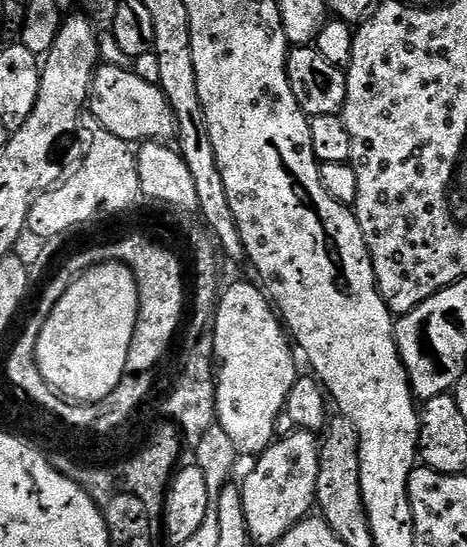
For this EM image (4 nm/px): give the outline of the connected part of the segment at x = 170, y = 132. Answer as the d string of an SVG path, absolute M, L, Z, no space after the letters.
M101 64L92 79L92 93L88 97L87 106L90 111L92 107L92 115L96 118L97 124L106 128L108 132L114 133L120 140L126 140L129 143L167 142L175 136L176 118L165 94L157 84L143 81L135 70Z

